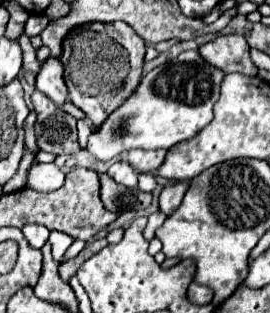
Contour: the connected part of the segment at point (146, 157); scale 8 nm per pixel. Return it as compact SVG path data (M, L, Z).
M131 149L129 151L129 163L139 171L155 171L161 167L161 163L165 161L167 151L157 149L157 151L143 151L143 149Z

